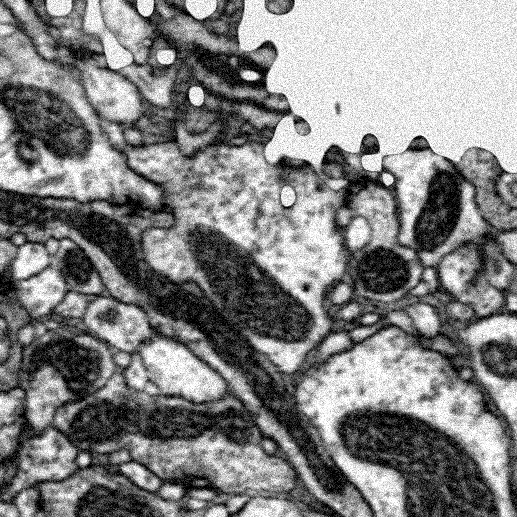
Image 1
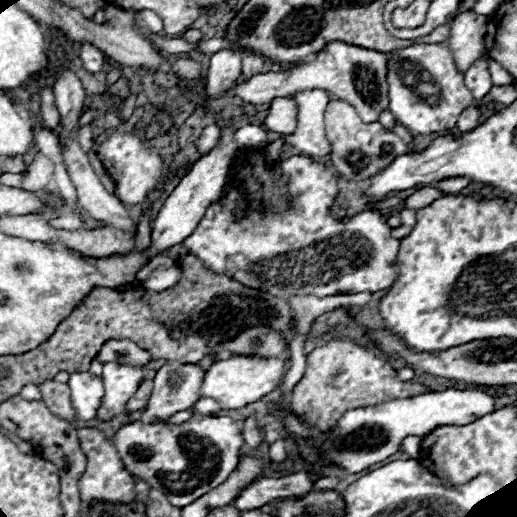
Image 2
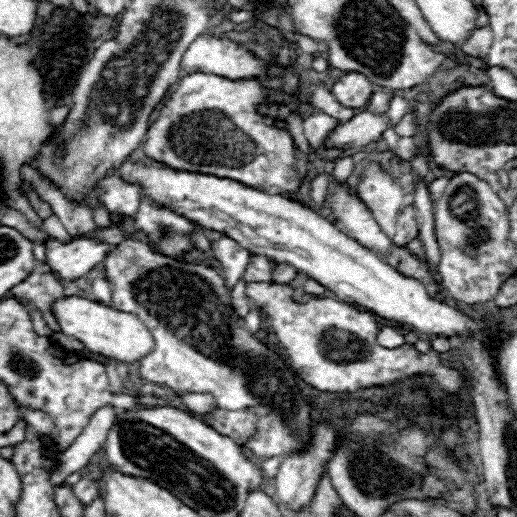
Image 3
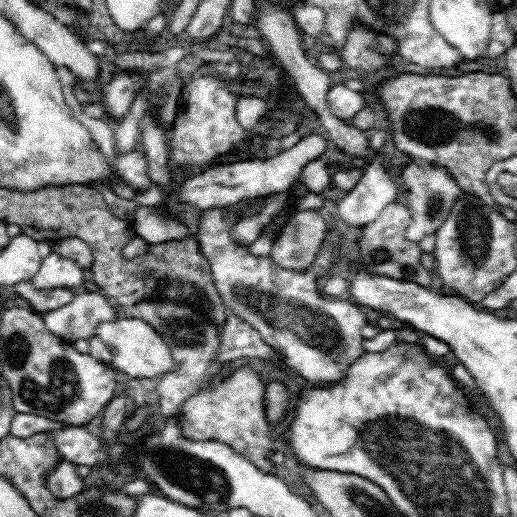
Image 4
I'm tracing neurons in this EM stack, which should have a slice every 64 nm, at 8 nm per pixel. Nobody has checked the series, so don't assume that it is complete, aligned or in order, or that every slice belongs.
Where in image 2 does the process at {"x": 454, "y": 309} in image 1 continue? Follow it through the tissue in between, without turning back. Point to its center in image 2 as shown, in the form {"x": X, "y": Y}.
{"x": 468, "y": 120}

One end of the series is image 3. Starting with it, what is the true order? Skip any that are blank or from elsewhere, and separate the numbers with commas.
3, 4, 2, 1

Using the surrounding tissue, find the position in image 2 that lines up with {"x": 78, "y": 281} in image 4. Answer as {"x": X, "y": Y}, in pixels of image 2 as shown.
{"x": 141, "y": 370}

